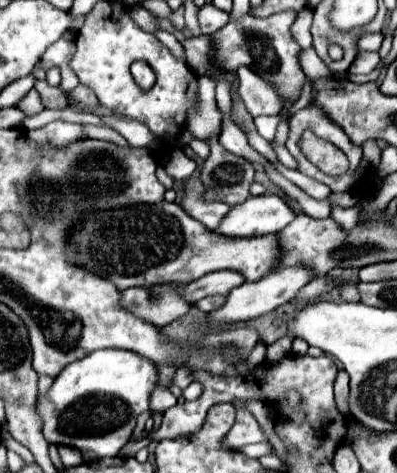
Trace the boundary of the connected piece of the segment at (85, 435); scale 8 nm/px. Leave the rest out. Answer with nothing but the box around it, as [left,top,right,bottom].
[38,349,158,457]

